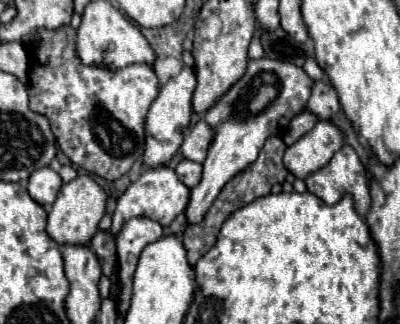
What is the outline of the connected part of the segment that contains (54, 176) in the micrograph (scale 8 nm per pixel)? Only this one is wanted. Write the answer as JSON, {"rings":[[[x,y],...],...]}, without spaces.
{"rings":[[[50,166],[34,170],[30,174],[30,180],[28,180],[28,192],[30,192],[30,196],[38,204],[42,204],[42,206],[48,206],[48,204],[54,202],[54,196],[58,194],[60,186],[62,186],[62,178]]]}

